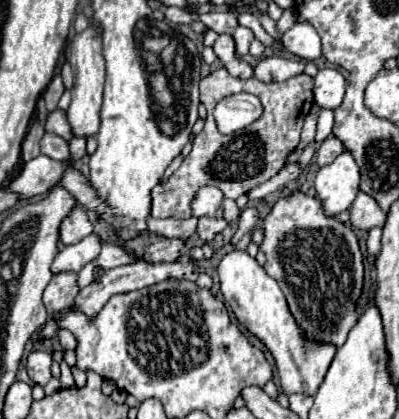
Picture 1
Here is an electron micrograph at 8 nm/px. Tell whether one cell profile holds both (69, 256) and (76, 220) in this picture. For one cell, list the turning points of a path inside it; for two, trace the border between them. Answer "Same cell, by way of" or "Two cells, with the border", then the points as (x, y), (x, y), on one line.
Two cells, with the border (65, 245), (78, 244), (79, 242), (81, 242), (81, 240), (83, 240), (83, 238), (86, 238), (87, 236), (90, 236), (94, 233)

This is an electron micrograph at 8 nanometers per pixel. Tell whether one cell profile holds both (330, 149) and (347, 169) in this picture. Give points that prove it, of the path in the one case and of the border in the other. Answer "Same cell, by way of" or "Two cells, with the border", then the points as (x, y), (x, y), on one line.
Two cells, with the border (318, 167), (328, 166), (329, 164), (332, 164), (335, 161), (335, 158), (337, 158), (337, 156), (340, 156), (345, 150)

